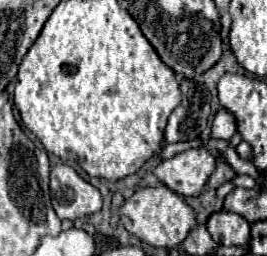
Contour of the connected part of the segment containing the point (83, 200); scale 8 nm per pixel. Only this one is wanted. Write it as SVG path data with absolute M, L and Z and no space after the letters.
M69 165L51 169L51 203L59 219L81 219L101 209L99 191L83 181Z

